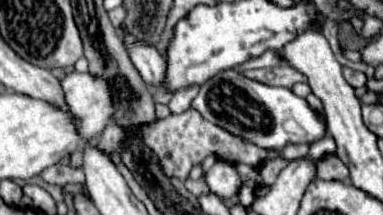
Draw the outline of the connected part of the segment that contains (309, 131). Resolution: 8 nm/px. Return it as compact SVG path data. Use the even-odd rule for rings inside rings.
M224 70L214 78L206 80L200 86L198 96L194 98L192 108L198 110L208 122L270 150L282 150L286 144L316 142L326 134L326 126L318 120L318 116L304 98L296 96L288 88L266 86L262 82L250 80L238 70Z

